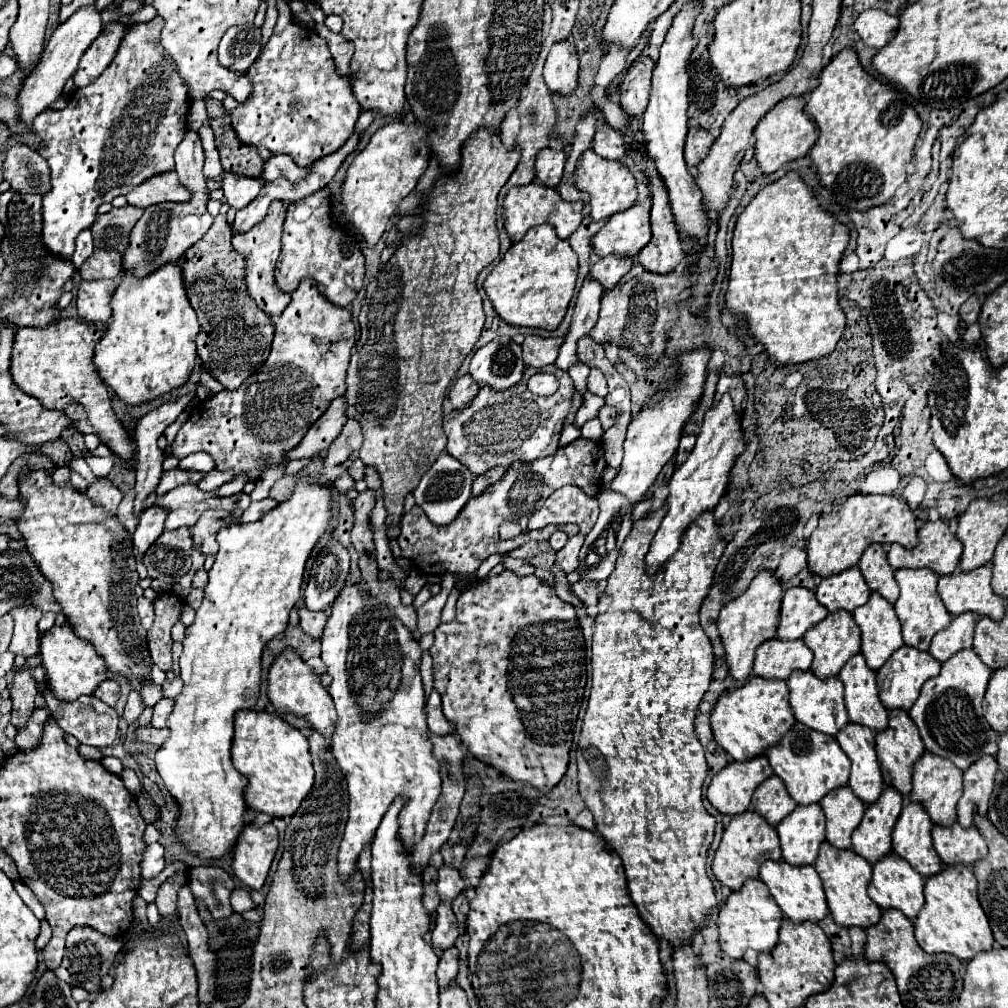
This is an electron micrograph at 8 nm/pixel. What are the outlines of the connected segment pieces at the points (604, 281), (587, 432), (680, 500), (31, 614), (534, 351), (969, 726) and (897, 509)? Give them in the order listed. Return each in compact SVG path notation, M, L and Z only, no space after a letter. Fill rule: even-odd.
M605 257L605 259L599 259L591 271L589 271L589 277L599 281L603 291L611 291L611 287L615 287L619 283L619 279L631 269L631 263L633 259L623 259L621 257Z
M591 419L591 421L587 421L587 423L581 427L581 437L583 437L583 439L599 441L601 435L603 435L603 429L601 429L599 419Z
M723 395L723 399L711 411L707 411L701 433L697 435L697 443L695 443L691 455L673 473L673 477L667 485L667 489L669 489L669 495L665 501L667 513L653 537L649 553L645 555L647 575L655 575L661 569L661 565L679 551L685 531L697 517L715 509L715 505L719 503L719 499L725 493L727 475L729 475L735 459L743 453L743 449L745 449L745 439L743 439L743 429L741 429L739 417L733 409L731 397Z
M17 607L15 611L11 611L13 619L15 619L15 631L13 631L13 639L9 643L9 651L13 655L25 655L25 657L33 657L39 653L39 619L43 613L39 613L33 607Z
M527 335L523 341L523 361L529 367L545 367L551 365L557 359L557 351L563 339L545 339L545 337L537 337L537 335Z
M963 649L941 665L941 673L923 683L919 699L913 703L909 717L919 727L925 749L949 759L959 769L967 769L975 759L997 753L999 733L983 717L981 701L991 677L991 669L975 655L973 649Z
M849 495L841 503L833 503L829 513L823 513L817 529L807 541L809 569L821 577L845 571L857 565L863 551L871 543L899 543L903 547L917 545L917 517L907 501L895 495Z

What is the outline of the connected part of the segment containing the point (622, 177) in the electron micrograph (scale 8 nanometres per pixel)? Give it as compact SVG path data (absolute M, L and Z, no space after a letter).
M585 151L583 157L579 157L573 181L575 181L575 187L579 191L589 193L589 207L591 207L591 219L593 221L607 219L607 217L635 205L635 199L637 199L635 177L619 161L607 161L607 159L599 157L599 155L595 155L593 151Z

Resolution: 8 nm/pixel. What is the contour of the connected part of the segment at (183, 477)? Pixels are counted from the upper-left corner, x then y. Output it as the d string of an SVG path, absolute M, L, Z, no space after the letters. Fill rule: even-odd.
M181 469L165 471L159 485L157 485L157 495L161 497L167 491L171 491L179 485L185 485L185 483L197 483L201 477L203 477L203 473L197 473L197 471L181 471Z

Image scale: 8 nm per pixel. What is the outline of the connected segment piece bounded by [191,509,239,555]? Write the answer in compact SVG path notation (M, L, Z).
M207 509L203 511L203 515L199 517L199 521L191 527L191 535L193 535L193 545L205 553L205 555L215 555L217 553L217 541L215 535L221 527L231 525L231 523L239 523L239 519L235 519L229 511L217 511L217 509Z

